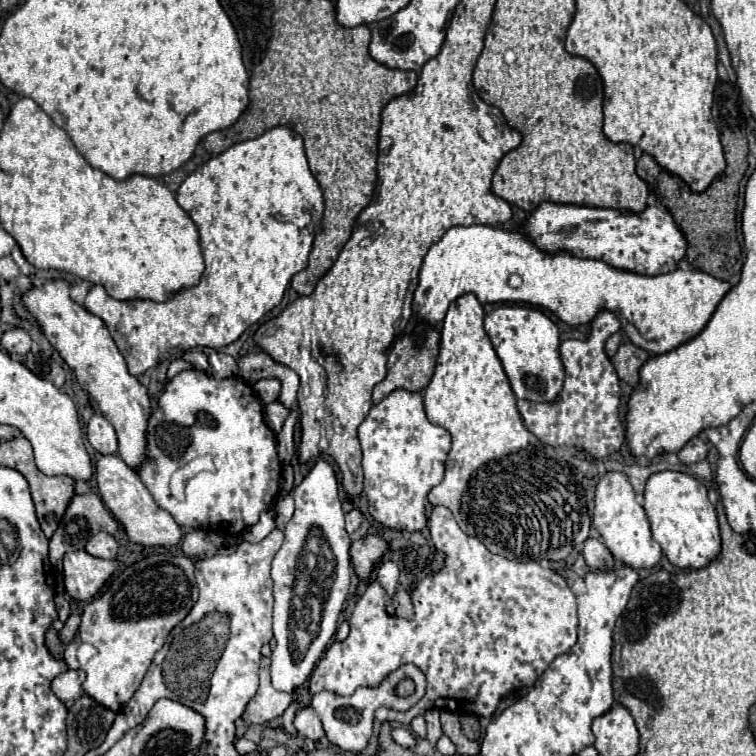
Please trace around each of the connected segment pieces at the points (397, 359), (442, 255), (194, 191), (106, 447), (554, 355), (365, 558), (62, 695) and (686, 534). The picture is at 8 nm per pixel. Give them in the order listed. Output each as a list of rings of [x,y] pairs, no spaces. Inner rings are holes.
[[[417,324],[415,330],[407,336],[401,336],[395,340],[391,352],[389,352],[389,360],[387,360],[387,376],[383,382],[379,382],[373,388],[373,404],[379,404],[387,394],[391,394],[397,388],[405,388],[411,392],[421,392],[425,390],[425,386],[431,380],[433,368],[435,368],[435,358],[439,354],[439,330],[437,328],[427,328],[425,324]],[[423,336],[425,342],[421,348],[415,346],[415,338]]]
[[[455,226],[445,232],[445,236],[435,242],[419,270],[419,284],[413,292],[413,314],[429,324],[439,326],[445,318],[447,306],[463,296],[473,292],[481,304],[497,304],[497,302],[525,302],[533,306],[547,308],[555,312],[563,322],[569,326],[587,324],[595,318],[601,310],[611,310],[617,314],[623,332],[629,336],[629,340],[651,352],[651,354],[665,354],[693,336],[697,336],[705,324],[709,322],[711,314],[715,312],[721,298],[729,292],[731,284],[713,278],[711,274],[705,274],[701,270],[681,270],[659,276],[643,276],[633,274],[625,270],[617,270],[601,260],[583,260],[567,252],[559,254],[545,254],[541,252],[529,238],[525,238],[521,232],[507,230],[503,226]]]
[[[287,126],[271,128],[253,140],[233,144],[225,152],[213,156],[179,186],[177,202],[191,216],[201,236],[205,260],[201,282],[163,304],[151,300],[121,302],[111,298],[103,286],[93,286],[85,298],[85,310],[103,320],[133,376],[155,368],[177,350],[191,350],[197,346],[217,350],[235,342],[251,324],[281,302],[291,276],[307,266],[313,238],[323,216],[323,194],[309,170],[303,138]]]
[[[99,414],[87,424],[87,440],[99,454],[117,454],[117,438],[113,426]]]
[[[501,304],[485,316],[485,330],[517,398],[531,402],[555,402],[559,398],[565,370],[559,356],[559,330],[551,318],[527,305]]]
[[[379,532],[355,540],[349,550],[355,578],[363,584],[371,584],[371,574],[375,572],[375,564],[381,560],[381,556],[387,550],[389,550],[389,542]]]
[[[67,670],[53,680],[51,688],[61,702],[73,702],[83,694],[83,688],[81,688],[83,678],[85,678],[83,670]]]
[[[655,472],[647,480],[645,502],[651,534],[663,548],[667,560],[681,570],[705,568],[721,550],[719,522],[713,504],[707,498],[707,488],[693,476],[683,472]]]

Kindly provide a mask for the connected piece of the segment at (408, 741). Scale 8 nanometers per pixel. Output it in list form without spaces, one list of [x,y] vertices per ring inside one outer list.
[[[403,726],[393,728],[393,738],[395,738],[397,744],[401,744],[405,748],[415,748],[417,746],[417,738],[413,736],[413,732],[407,730],[407,728],[403,728]]]

